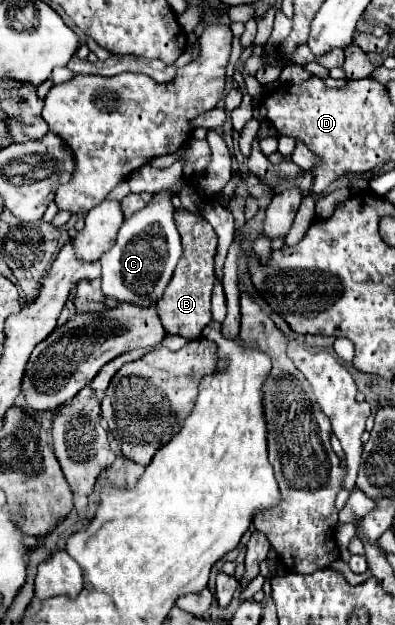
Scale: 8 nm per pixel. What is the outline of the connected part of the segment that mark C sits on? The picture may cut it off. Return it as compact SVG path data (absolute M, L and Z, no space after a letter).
M161 190L153 194L153 200L143 210L123 222L115 246L99 260L103 266L101 288L105 296L139 306L157 304L181 258L181 238L175 226L175 208L171 198L171 190Z

